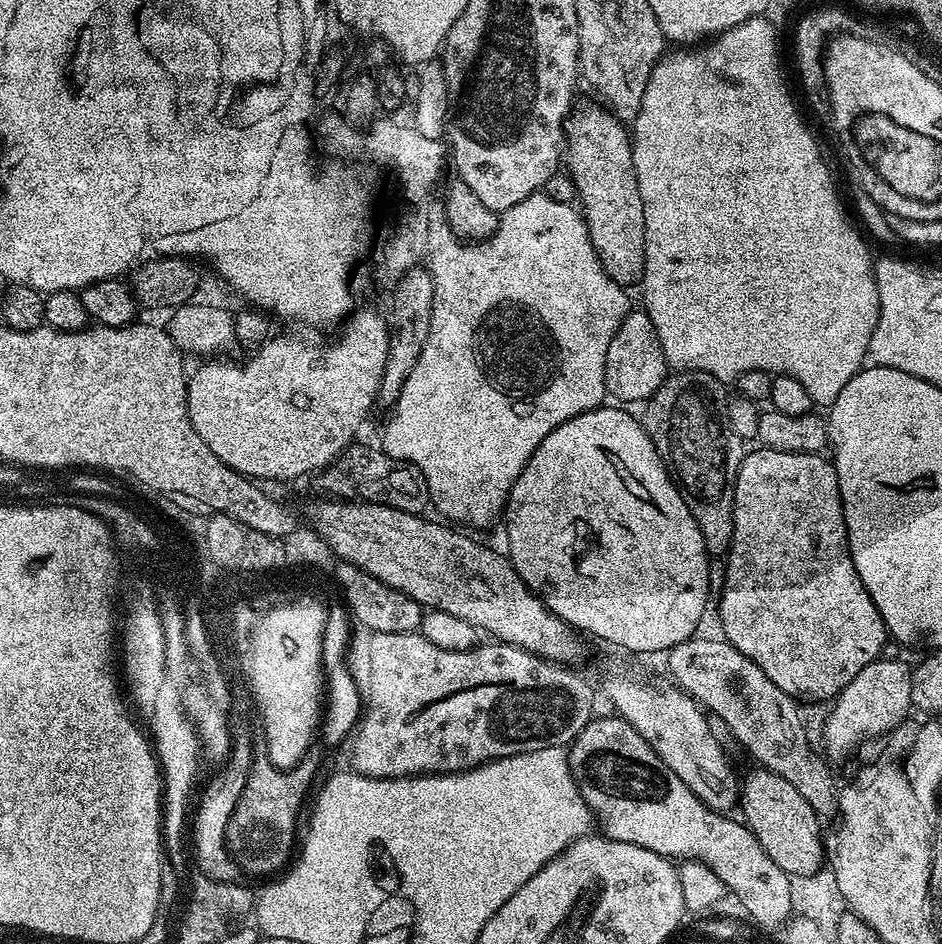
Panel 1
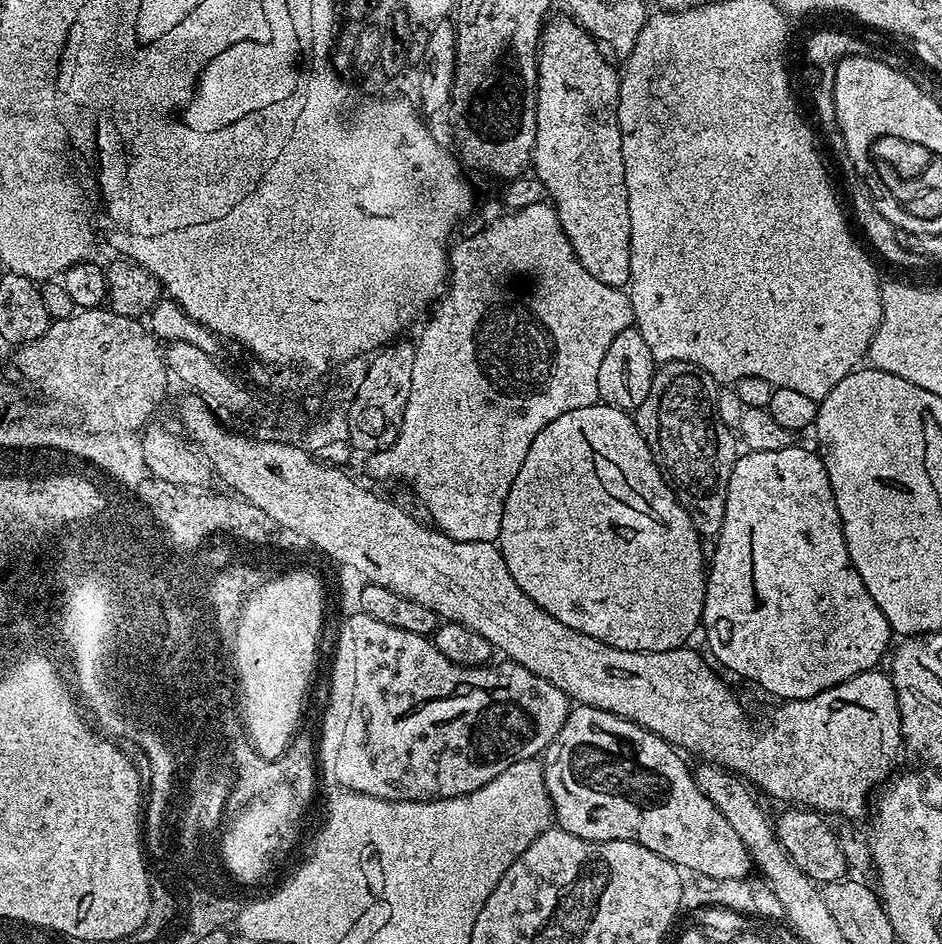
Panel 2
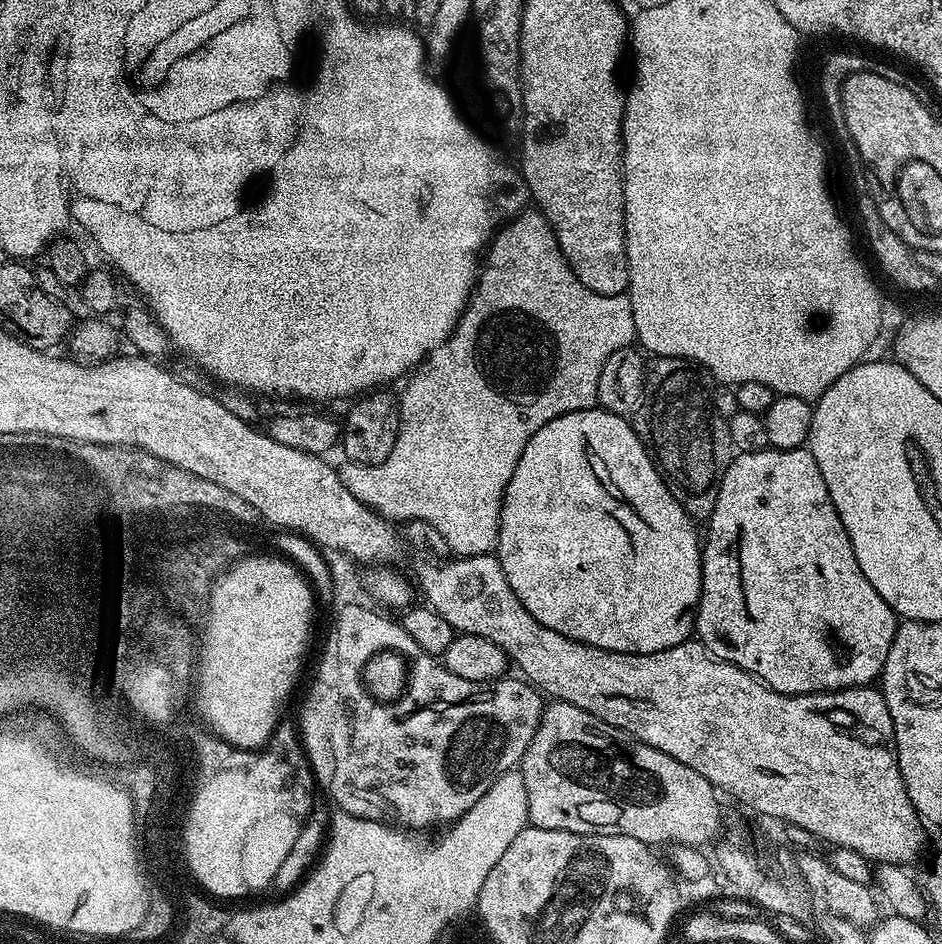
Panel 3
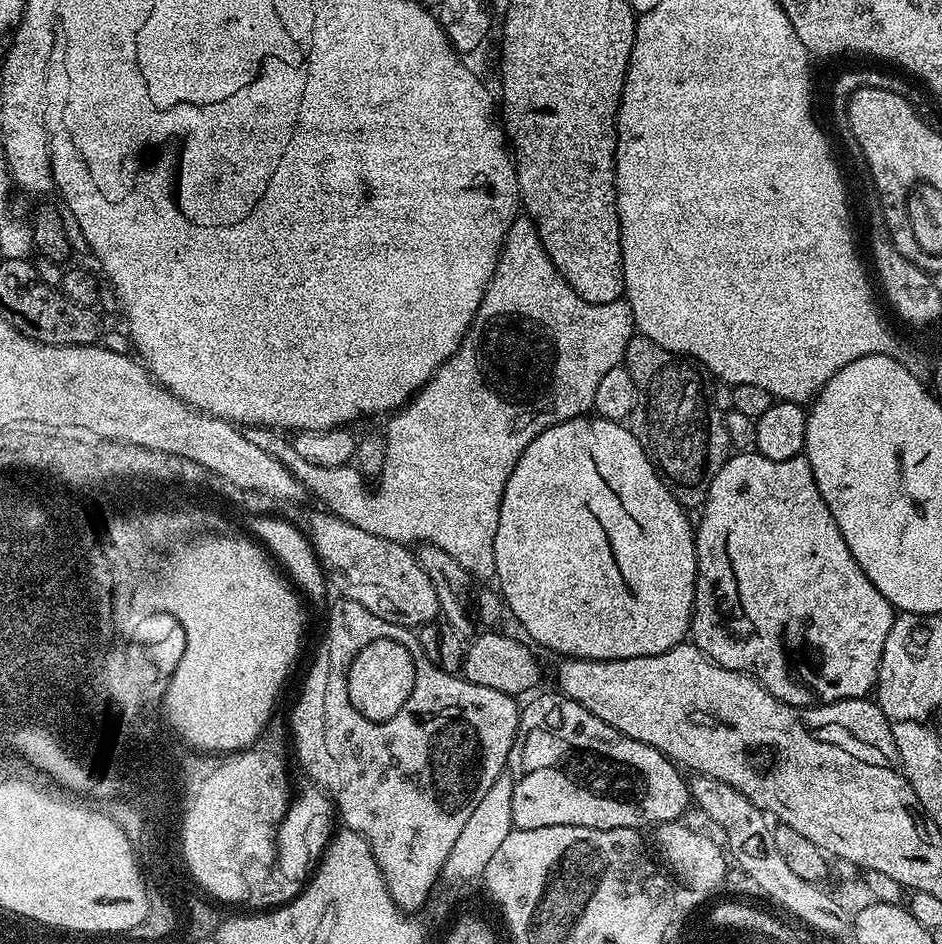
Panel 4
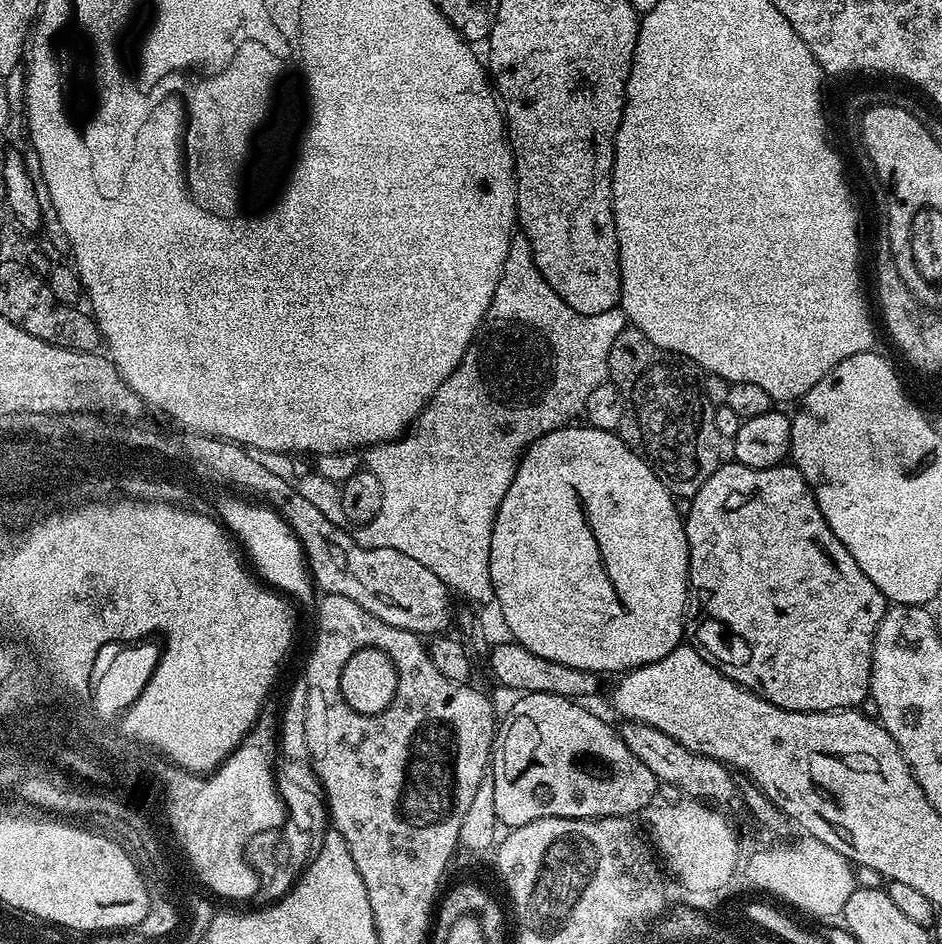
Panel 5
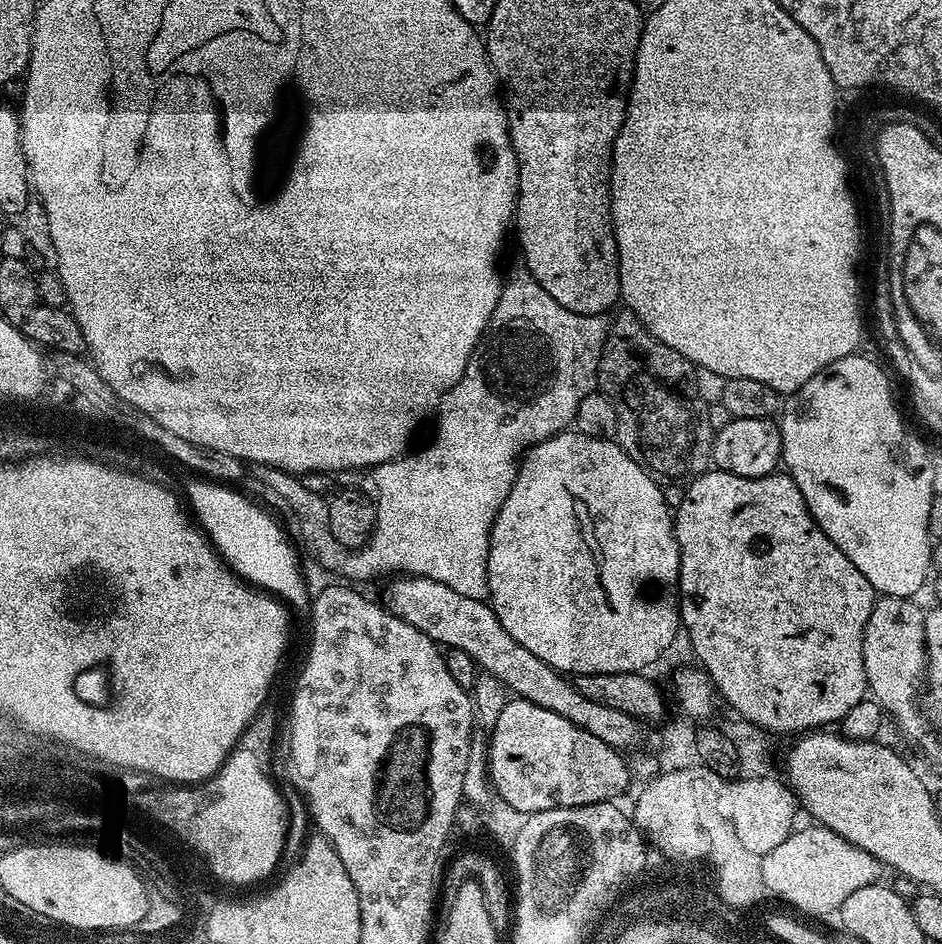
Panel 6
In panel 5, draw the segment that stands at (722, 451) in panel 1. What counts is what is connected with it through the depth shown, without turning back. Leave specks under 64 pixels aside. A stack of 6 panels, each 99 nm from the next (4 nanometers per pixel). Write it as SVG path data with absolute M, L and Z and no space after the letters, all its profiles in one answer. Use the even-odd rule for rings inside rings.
M626 326L614 338L608 374L624 399L619 436L651 466L673 497L692 497L722 463L714 408L704 396L696 365L685 356L659 348L642 330Z

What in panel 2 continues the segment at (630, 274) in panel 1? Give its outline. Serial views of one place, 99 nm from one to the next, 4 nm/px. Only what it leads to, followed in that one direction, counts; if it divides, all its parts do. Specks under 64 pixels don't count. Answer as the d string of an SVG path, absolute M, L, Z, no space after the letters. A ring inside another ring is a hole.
M555 18L549 19L544 25L544 31L540 34L540 51L538 53L538 59L536 62L536 116L537 116L537 140L534 142L532 152L531 171L534 173L535 179L542 182L547 199L550 201L553 208L555 208L558 214L558 222L562 226L562 230L566 234L566 238L570 242L570 246L574 250L574 254L578 258L578 262L582 262L582 266L585 270L594 278L598 278L598 282L602 282L606 286L611 288L623 289L625 285L629 283L628 275L630 274L630 210L627 209L627 190L626 190L626 178L624 177L624 163L622 162L622 154L620 153L620 130L618 122L618 110L619 106L619 90L620 90L620 76L617 69L614 70L610 65L604 61L604 56L600 53L601 45L594 39L592 33L588 32L583 25L576 22L575 19L567 18L568 20L555 20Z

